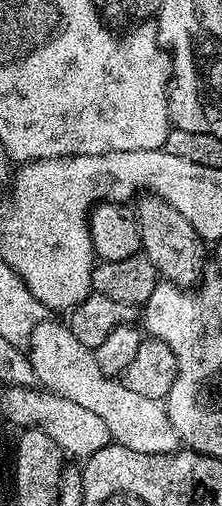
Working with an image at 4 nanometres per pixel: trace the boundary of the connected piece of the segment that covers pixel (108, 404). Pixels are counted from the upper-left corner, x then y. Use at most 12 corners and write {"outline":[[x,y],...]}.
{"outline":[[48,317],[26,342],[43,390],[138,453],[181,450],[167,406],[98,369]]}

